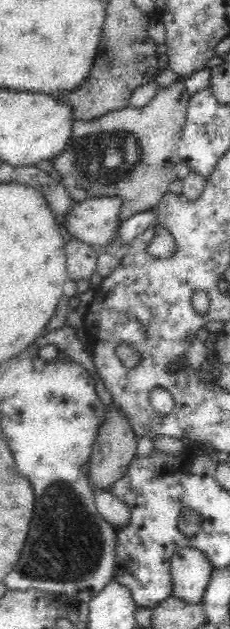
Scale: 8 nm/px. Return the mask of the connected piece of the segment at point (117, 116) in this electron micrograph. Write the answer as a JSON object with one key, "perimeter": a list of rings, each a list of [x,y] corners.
{"perimeter":[[[179,78],[169,86],[159,88],[145,107],[136,108],[129,105],[95,120],[73,120],[72,132],[65,150],[57,158],[50,160],[52,169],[62,174],[63,178],[71,177],[77,187],[86,191],[88,197],[118,197],[121,202],[118,220],[121,222],[151,210],[168,192],[169,184],[176,179],[173,167],[180,161],[176,143],[186,124],[189,100],[187,80]]]}

